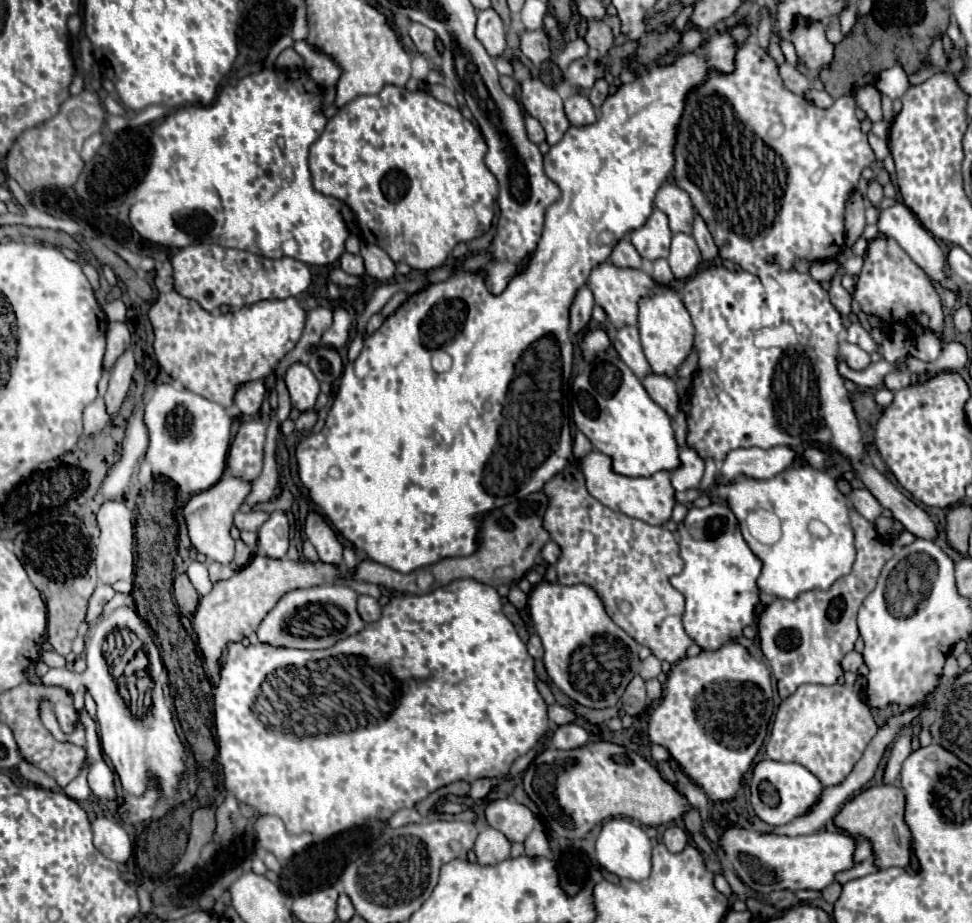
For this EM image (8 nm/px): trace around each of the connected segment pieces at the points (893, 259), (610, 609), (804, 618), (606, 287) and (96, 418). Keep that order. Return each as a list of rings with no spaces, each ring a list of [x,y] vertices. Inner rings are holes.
[[[880,235],[868,243],[868,251],[864,257],[864,267],[856,281],[854,299],[860,305],[860,311],[866,315],[876,315],[882,323],[892,325],[902,323],[914,333],[922,333],[922,327],[916,323],[916,315],[928,315],[928,327],[932,333],[940,335],[944,329],[944,309],[942,309],[942,297],[928,279],[928,275],[910,259],[910,255],[892,239],[886,235]]]
[[[572,459],[558,475],[554,475],[546,485],[544,493],[548,497],[548,509],[544,513],[544,529],[550,533],[552,541],[556,541],[562,549],[560,559],[556,563],[558,583],[562,585],[578,585],[584,583],[592,587],[610,619],[622,627],[638,645],[648,647],[660,661],[678,663],[686,657],[686,649],[694,643],[682,627],[682,613],[684,613],[684,599],[682,593],[676,591],[668,577],[682,571],[684,561],[680,557],[680,547],[674,535],[666,527],[648,525],[640,519],[628,517],[624,513],[612,511],[610,507],[602,505],[586,491],[586,481],[580,469],[580,461]]]
[[[854,507],[848,511],[856,545],[856,561],[852,565],[852,573],[836,579],[828,591],[814,589],[798,595],[796,599],[774,599],[758,615],[760,649],[772,667],[782,699],[792,695],[804,683],[834,685],[838,681],[842,675],[842,667],[838,667],[838,663],[842,655],[854,649],[854,641],[858,639],[858,607],[866,595],[874,591],[884,563],[892,557],[888,541],[878,535],[876,527],[866,521]]]
[[[602,263],[598,265],[590,277],[588,277],[588,287],[594,295],[594,301],[596,305],[600,305],[606,315],[608,315],[608,321],[620,329],[620,327],[626,327],[626,325],[636,325],[638,323],[638,301],[642,297],[650,297],[656,293],[656,281],[640,271],[640,269],[622,269],[622,267],[614,267],[612,263]]]
[[[98,397],[94,403],[90,403],[90,405],[84,409],[84,415],[82,415],[84,435],[94,435],[94,433],[102,431],[108,421],[110,421],[110,417],[106,415],[104,399]]]

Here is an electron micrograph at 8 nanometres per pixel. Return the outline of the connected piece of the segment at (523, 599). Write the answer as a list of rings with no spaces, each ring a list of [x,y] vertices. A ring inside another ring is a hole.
[[[512,585],[510,593],[508,593],[508,601],[510,601],[518,611],[520,611],[520,609],[526,607],[526,603],[528,603],[528,595],[522,593],[522,591],[518,589],[518,585]]]

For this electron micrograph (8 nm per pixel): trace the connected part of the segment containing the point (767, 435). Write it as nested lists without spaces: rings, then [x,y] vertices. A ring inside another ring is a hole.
[[[710,267],[710,269],[706,269],[706,271],[694,275],[692,279],[688,279],[688,281],[684,283],[684,297],[682,297],[682,301],[684,301],[684,305],[686,305],[686,309],[688,309],[690,317],[692,317],[692,323],[694,323],[694,327],[696,327],[694,345],[696,345],[698,357],[700,357],[700,361],[698,361],[698,373],[696,373],[696,377],[694,377],[692,383],[690,383],[690,391],[692,391],[690,403],[692,403],[692,409],[690,409],[690,417],[688,417],[688,445],[694,447],[700,457],[712,457],[716,463],[720,463],[720,461],[726,457],[728,451],[738,449],[738,447],[770,449],[770,447],[776,447],[776,445],[786,445],[786,447],[792,447],[792,449],[800,449],[800,447],[804,447],[804,443],[822,443],[822,445],[834,447],[836,451],[844,453],[844,455],[852,461],[852,465],[854,465],[854,469],[856,469],[856,475],[864,481],[864,485],[870,489],[870,493],[872,493],[886,509],[890,509],[892,515],[894,515],[912,535],[916,535],[916,537],[920,537],[920,539],[936,541],[938,529],[936,529],[936,525],[932,523],[932,519],[928,517],[928,513],[926,513],[922,507],[918,507],[914,501],[910,501],[896,485],[892,485],[892,483],[890,483],[882,473],[878,473],[870,463],[864,461],[862,433],[860,433],[860,427],[858,427],[854,409],[852,409],[852,405],[850,405],[848,391],[846,391],[846,387],[844,387],[844,383],[842,383],[842,377],[840,377],[840,373],[838,373],[838,369],[836,369],[838,333],[842,331],[842,317],[840,317],[840,313],[834,309],[834,305],[830,303],[828,293],[822,289],[820,283],[816,283],[808,273],[798,273],[798,271],[792,269],[792,271],[786,271],[784,287],[782,287],[778,281],[770,279],[770,291],[768,291],[768,289],[762,285],[762,281],[760,281],[758,277],[754,277],[754,275],[746,273],[746,271],[728,271],[728,269],[724,269],[724,267]],[[782,323],[788,323],[788,325],[794,327],[796,337],[798,337],[798,343],[800,343],[800,347],[804,347],[804,349],[794,349],[794,353],[788,353],[788,351],[784,351],[784,349],[758,349],[754,343],[755,333],[762,328],[778,327],[782,325]]]

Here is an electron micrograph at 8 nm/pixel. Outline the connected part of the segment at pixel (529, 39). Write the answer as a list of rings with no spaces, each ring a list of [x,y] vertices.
[[[524,29],[522,35],[520,35],[520,51],[534,65],[540,65],[542,61],[546,61],[552,55],[550,45],[548,45],[548,35],[542,29],[536,29],[536,31]]]

